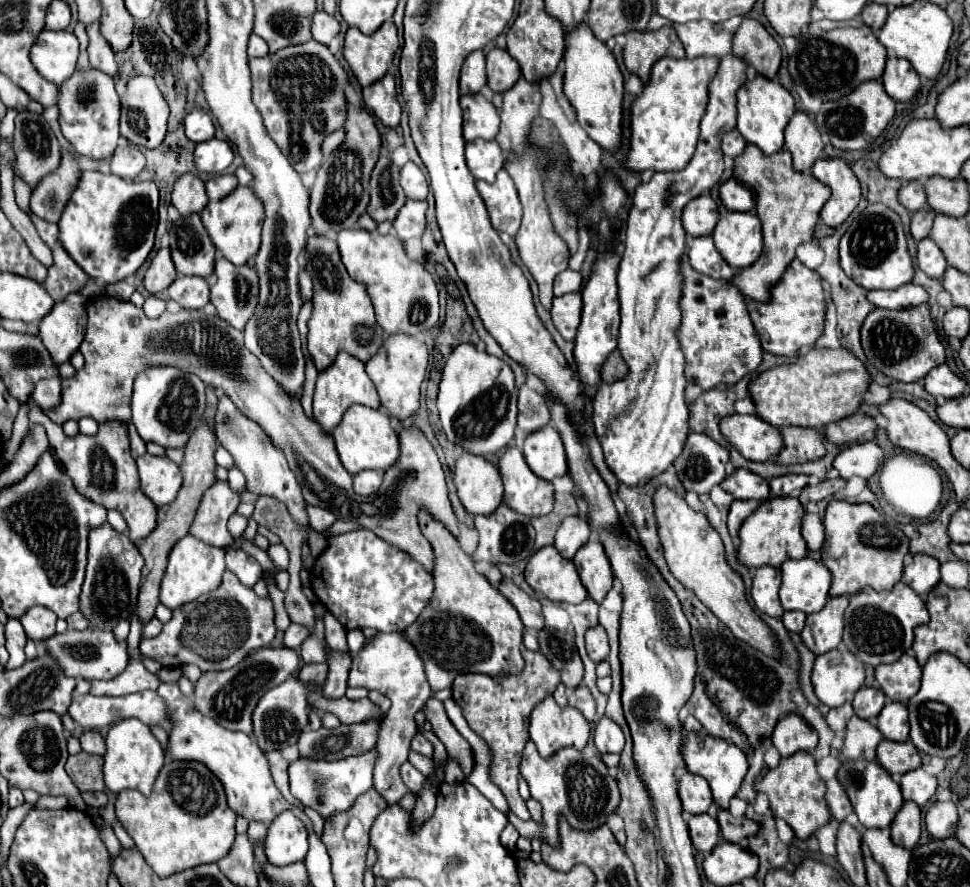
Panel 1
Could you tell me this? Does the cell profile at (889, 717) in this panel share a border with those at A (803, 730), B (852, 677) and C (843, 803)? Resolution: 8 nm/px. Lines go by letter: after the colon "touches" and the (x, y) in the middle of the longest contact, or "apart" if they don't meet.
A: apart
B: apart
C: apart

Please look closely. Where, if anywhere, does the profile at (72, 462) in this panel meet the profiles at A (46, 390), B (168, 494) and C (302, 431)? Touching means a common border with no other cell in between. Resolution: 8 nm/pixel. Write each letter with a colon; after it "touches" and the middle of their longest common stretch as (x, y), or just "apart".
A: touches (39, 407)
B: touches (140, 488)
C: touches (114, 419)

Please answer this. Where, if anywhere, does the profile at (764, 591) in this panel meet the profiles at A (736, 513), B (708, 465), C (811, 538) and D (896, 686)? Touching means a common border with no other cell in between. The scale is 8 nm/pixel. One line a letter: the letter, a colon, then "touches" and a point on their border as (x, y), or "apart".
A: apart
B: apart
C: apart
D: apart

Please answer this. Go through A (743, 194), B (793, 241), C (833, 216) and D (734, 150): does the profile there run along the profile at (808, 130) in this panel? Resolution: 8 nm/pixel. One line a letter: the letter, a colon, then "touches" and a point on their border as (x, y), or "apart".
A: apart
B: touches (793, 165)
C: touches (814, 162)
D: apart

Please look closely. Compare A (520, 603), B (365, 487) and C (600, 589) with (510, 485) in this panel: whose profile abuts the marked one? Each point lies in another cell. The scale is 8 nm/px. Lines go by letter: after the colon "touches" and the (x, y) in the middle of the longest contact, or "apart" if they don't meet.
A: apart
B: apart
C: apart

